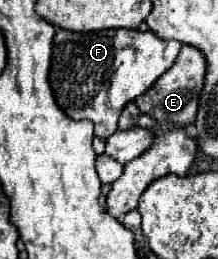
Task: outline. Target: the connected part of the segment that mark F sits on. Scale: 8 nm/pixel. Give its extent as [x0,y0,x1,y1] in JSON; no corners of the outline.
[49,30,181,138]

